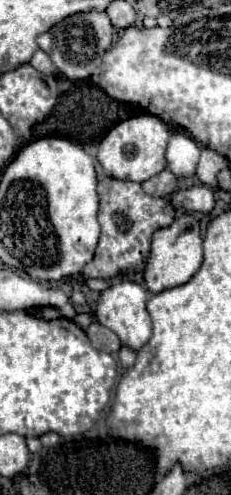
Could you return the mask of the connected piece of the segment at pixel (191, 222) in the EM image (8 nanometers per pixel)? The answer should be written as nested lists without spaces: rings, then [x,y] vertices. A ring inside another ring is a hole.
[[[184,213],[174,219],[170,227],[158,229],[152,235],[152,245],[150,245],[150,255],[146,263],[146,271],[143,271],[146,287],[152,295],[172,289],[178,285],[184,285],[186,281],[192,279],[192,275],[200,269],[202,265],[202,237],[200,237],[200,223],[194,215]]]

